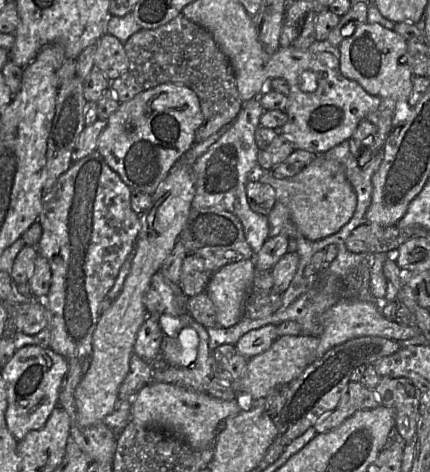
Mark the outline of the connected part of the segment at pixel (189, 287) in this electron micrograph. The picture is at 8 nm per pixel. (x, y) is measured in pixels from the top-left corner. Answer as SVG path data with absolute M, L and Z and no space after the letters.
M187 255L182 263L181 278L178 286L186 297L193 297L206 291L213 273L197 255Z

